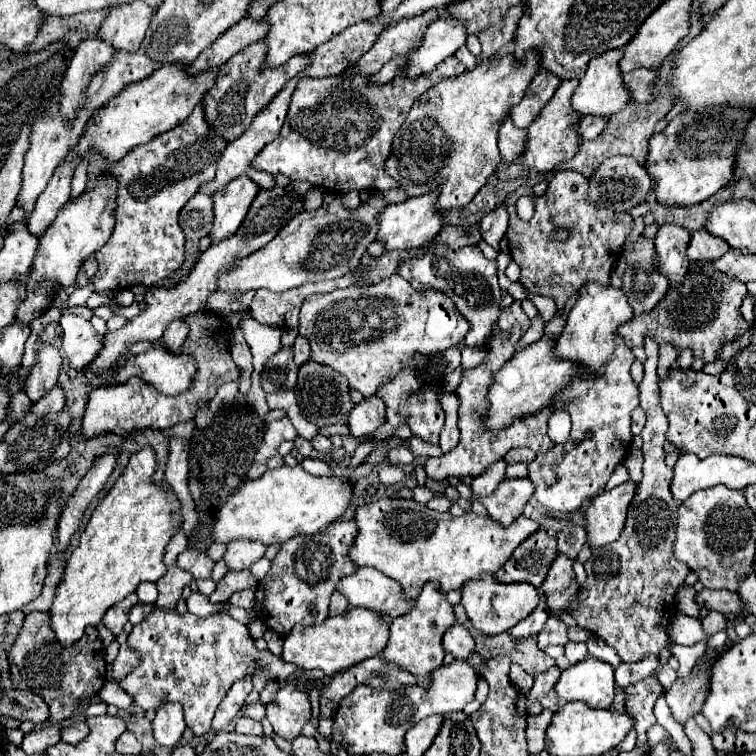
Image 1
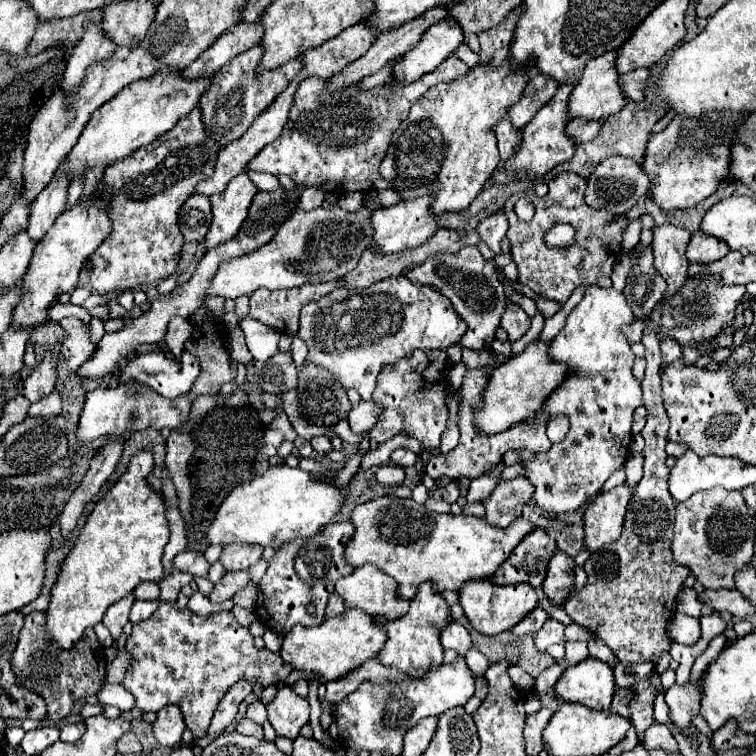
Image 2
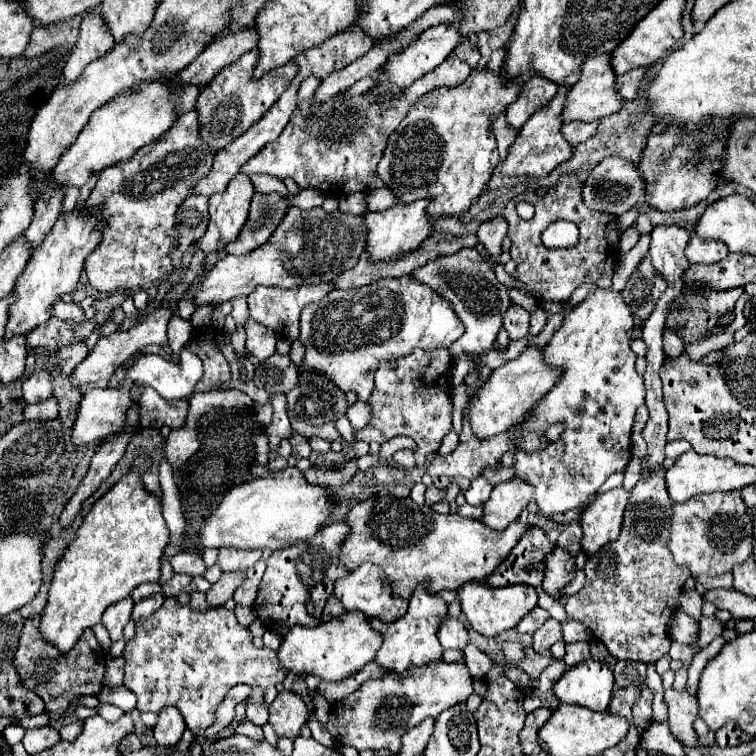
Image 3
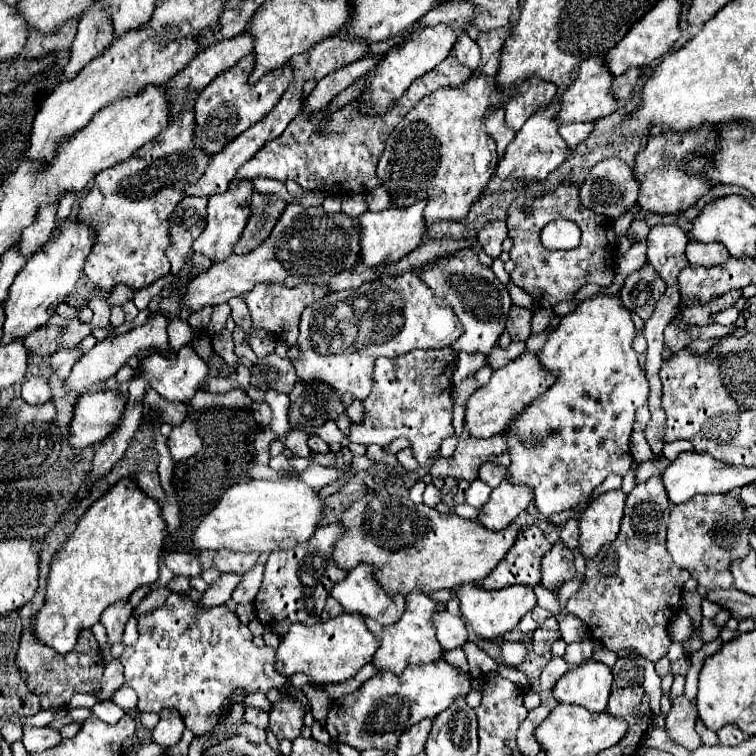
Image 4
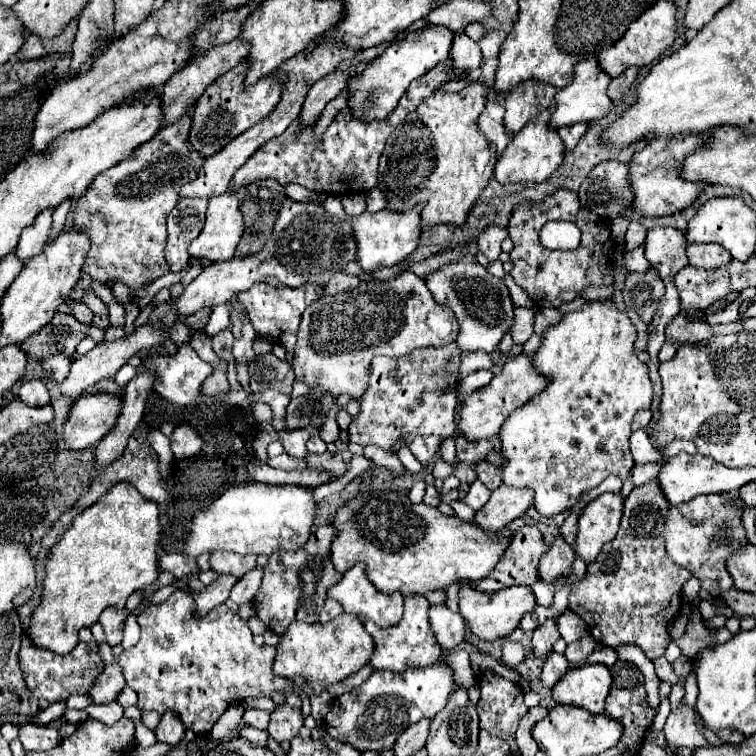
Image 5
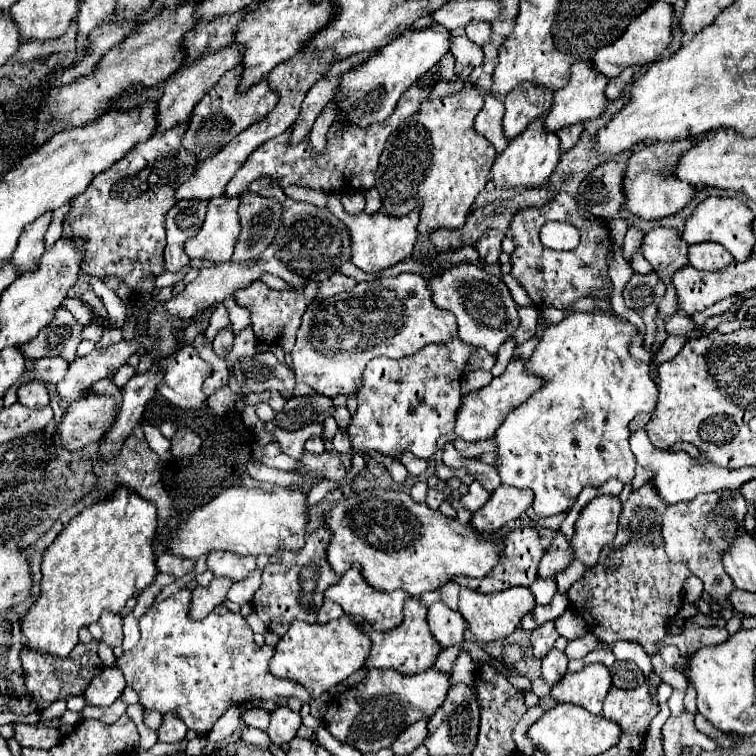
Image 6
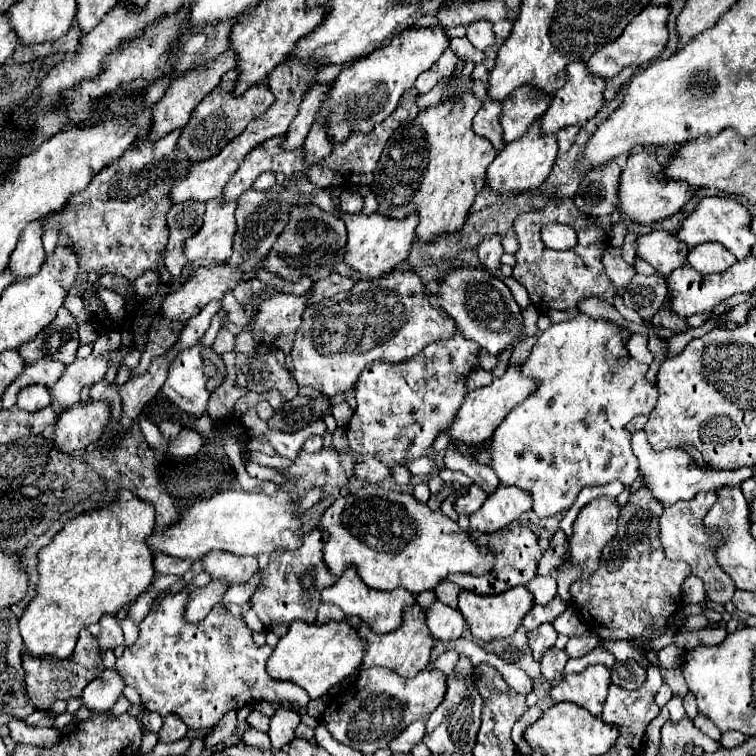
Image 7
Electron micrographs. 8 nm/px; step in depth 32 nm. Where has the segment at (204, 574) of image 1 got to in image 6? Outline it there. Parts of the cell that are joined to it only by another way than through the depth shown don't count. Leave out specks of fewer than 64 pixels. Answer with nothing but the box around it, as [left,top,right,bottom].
[156,554,196,578]

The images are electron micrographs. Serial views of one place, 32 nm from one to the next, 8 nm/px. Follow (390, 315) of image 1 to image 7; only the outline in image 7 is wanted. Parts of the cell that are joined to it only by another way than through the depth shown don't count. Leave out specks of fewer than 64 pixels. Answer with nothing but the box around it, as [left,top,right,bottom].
[290,272,454,396]

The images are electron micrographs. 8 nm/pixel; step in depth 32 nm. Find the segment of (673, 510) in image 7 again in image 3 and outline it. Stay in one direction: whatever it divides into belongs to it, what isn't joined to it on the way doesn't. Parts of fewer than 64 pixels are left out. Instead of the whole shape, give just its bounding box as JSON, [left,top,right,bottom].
[670,492,754,590]

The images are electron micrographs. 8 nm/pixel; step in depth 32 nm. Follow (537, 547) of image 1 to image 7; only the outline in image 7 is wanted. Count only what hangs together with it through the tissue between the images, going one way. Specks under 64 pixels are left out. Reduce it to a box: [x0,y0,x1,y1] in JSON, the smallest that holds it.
[448,526,544,594]

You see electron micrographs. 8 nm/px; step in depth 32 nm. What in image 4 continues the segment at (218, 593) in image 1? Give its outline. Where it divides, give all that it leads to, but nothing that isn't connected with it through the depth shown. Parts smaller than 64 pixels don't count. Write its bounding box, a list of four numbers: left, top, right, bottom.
[200,574,242,610]

